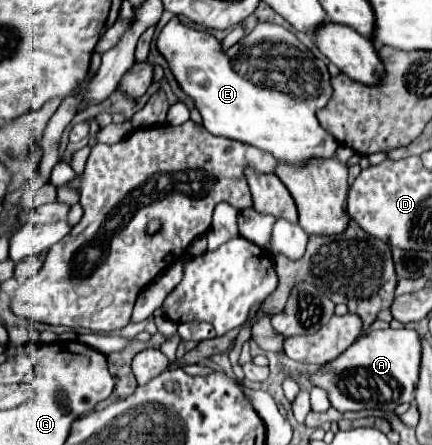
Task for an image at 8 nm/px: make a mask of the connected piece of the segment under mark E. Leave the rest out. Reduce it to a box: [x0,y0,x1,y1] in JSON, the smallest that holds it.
[156,17,338,165]

